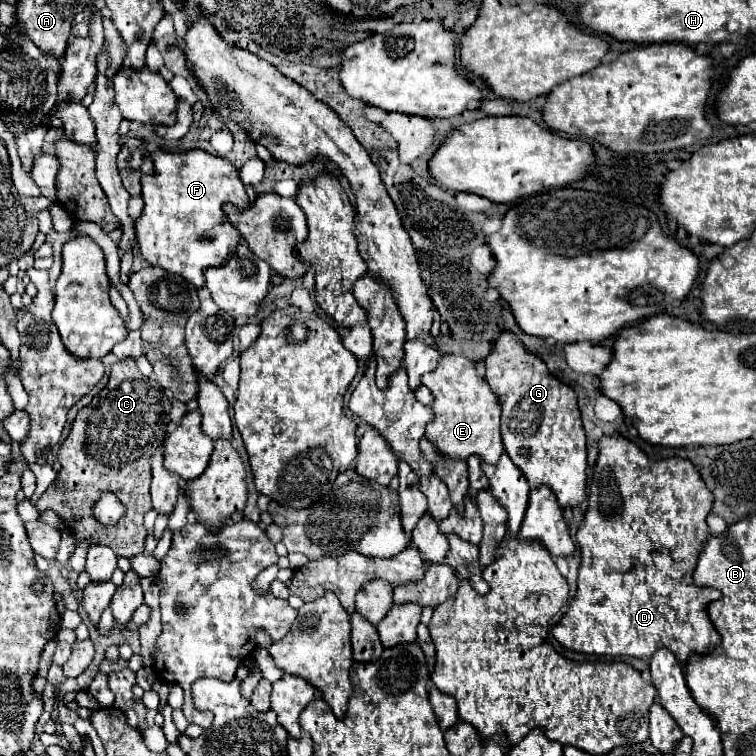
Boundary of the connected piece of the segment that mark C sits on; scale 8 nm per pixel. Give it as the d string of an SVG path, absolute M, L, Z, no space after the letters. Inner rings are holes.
M133 358L113 364L107 388L93 398L91 406L79 410L67 440L61 444L57 454L61 464L57 482L51 490L41 494L35 504L37 510L55 510L71 530L75 544L81 540L91 540L91 544L109 546L117 556L123 558L141 554L147 536L143 528L143 516L149 512L149 458L165 440L167 424L171 424L169 410L171 400L163 394L161 386L137 370ZM107 490L115 492L127 508L125 518L113 528L99 524L91 512L91 506Z

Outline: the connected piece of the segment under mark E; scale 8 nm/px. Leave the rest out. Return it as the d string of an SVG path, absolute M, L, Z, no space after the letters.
M447 354L439 358L437 370L425 374L423 386L427 386L435 398L431 404L435 418L425 434L433 448L443 458L467 460L469 456L479 456L485 464L495 464L503 454L499 432L501 408L497 408L495 394L485 386L485 380L477 376L475 364L465 356Z

